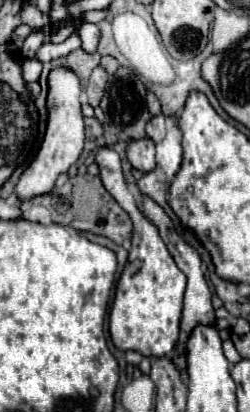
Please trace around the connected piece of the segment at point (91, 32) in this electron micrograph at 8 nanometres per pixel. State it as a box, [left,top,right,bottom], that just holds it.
[75,25,99,53]

